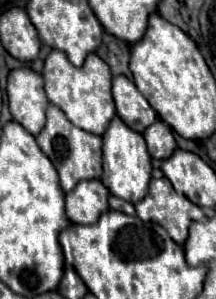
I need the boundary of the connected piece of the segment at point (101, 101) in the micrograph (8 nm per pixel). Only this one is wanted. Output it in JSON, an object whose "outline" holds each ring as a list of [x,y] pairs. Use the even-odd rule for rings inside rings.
{"outline":[[[54,49],[44,61],[42,77],[44,77],[44,89],[46,89],[48,101],[56,105],[58,109],[62,109],[64,115],[76,127],[94,135],[104,133],[104,129],[108,127],[108,121],[112,121],[112,117],[116,115],[116,107],[114,107],[114,99],[110,93],[110,83],[112,83],[110,67],[96,53],[90,53],[84,65],[76,69],[64,53]]]}

